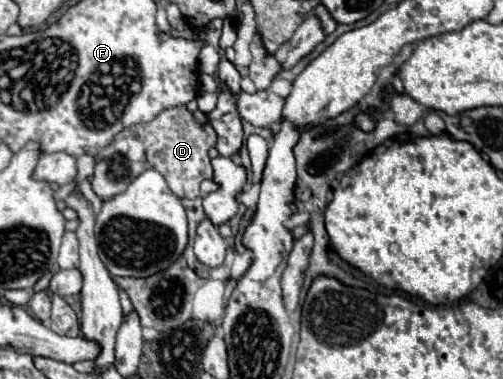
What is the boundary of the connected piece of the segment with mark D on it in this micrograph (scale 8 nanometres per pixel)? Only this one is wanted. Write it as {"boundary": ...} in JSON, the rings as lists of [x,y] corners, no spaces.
{"boundary":[[[184,105],[170,107],[148,123],[122,129],[112,139],[112,143],[96,155],[92,189],[102,201],[108,201],[114,195],[126,191],[130,181],[134,181],[142,171],[156,169],[164,175],[174,195],[188,199],[200,197],[200,183],[204,179],[212,179],[208,151],[214,145],[216,145],[216,133],[210,123],[198,125],[192,113]]]}

